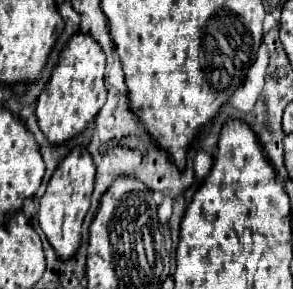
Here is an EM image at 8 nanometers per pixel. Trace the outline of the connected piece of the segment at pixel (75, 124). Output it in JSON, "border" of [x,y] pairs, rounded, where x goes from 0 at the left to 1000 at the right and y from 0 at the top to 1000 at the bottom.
{"border":[[[263,111],[242,125],[195,208],[201,215],[188,221],[154,311],[133,325],[119,374],[133,443],[174,498],[208,498],[283,457],[365,339],[365,311],[352,298],[358,187],[311,118]]]}

